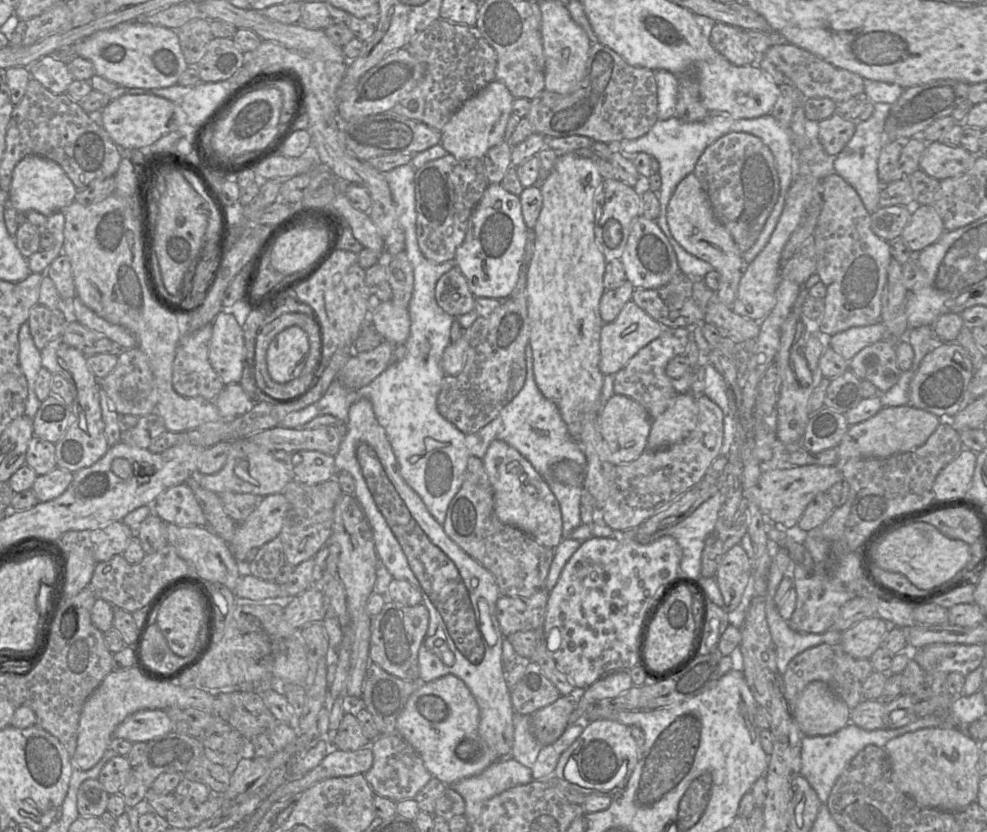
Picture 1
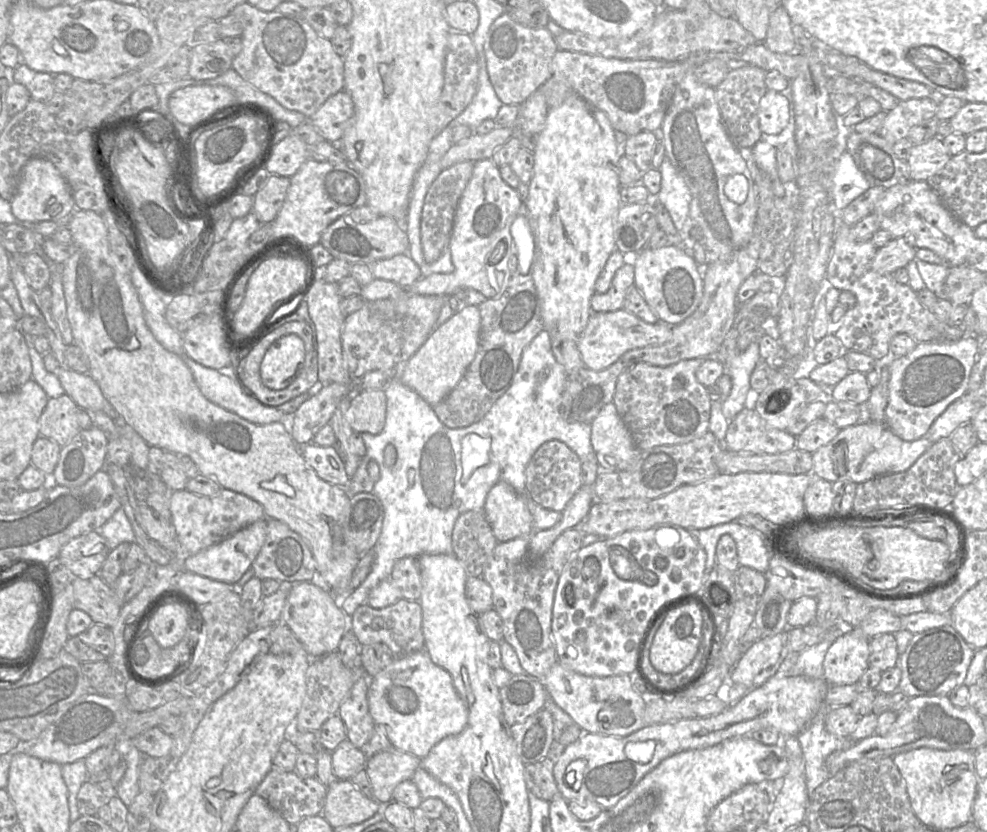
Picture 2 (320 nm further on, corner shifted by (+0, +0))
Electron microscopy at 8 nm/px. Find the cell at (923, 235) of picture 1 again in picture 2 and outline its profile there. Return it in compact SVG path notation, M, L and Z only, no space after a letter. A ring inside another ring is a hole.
M903 237L892 238L879 248L872 261L872 270L879 274L892 274L899 268L906 267L916 258L917 248L910 246Z

